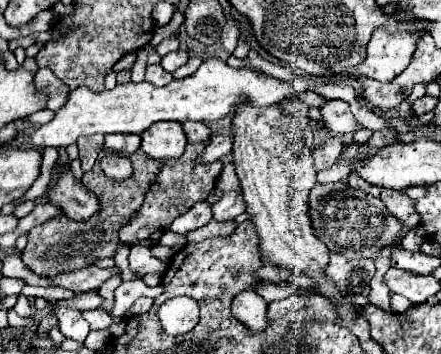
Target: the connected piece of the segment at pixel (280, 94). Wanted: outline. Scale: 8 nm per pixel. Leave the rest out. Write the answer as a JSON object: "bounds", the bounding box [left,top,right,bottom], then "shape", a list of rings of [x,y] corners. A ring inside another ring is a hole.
{"bounds":[30,60,320,148],"shape":[[[206,60],[202,66],[188,78],[172,80],[166,86],[154,86],[150,82],[128,82],[118,84],[112,90],[104,92],[92,92],[88,88],[76,88],[70,92],[68,102],[56,110],[54,118],[48,124],[42,124],[36,128],[30,136],[32,146],[44,148],[44,146],[70,146],[76,144],[78,136],[90,136],[90,134],[142,134],[148,130],[154,122],[160,120],[174,120],[174,122],[186,122],[186,120],[218,120],[222,116],[228,116],[228,112],[234,110],[234,104],[240,96],[246,96],[256,106],[270,106],[276,102],[282,102],[290,96],[302,94],[312,88],[312,84],[320,84],[318,80],[312,82],[304,76],[296,76],[292,82],[284,82],[278,78],[266,78],[258,72],[252,72],[248,68],[232,68],[222,60]]]}

